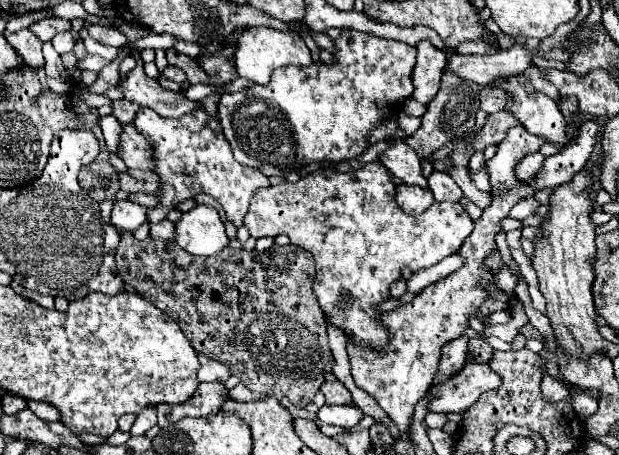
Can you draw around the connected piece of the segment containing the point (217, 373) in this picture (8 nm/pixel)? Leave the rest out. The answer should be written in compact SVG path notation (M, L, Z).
M199 354L199 370L197 370L197 378L201 382L225 382L231 372L227 366L223 366L221 362L215 362L211 358L207 358L205 354Z

